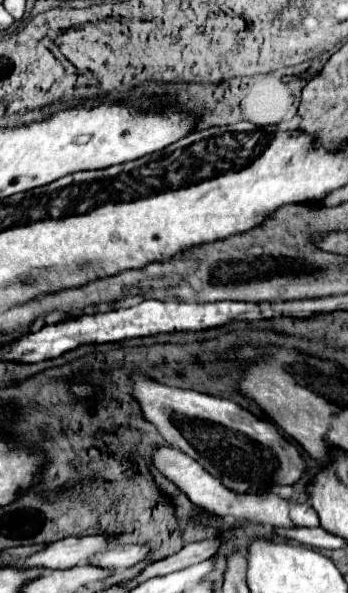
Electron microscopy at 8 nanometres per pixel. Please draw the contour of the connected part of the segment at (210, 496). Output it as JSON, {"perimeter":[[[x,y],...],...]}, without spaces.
{"perimeter":[[[155,447],[151,451],[151,463],[153,467],[163,473],[177,489],[181,489],[189,501],[193,501],[195,505],[209,509],[221,517],[231,517],[231,519],[247,519],[247,521],[257,521],[263,525],[271,525],[271,527],[295,527],[293,521],[289,519],[289,501],[283,499],[277,493],[265,493],[265,495],[255,495],[255,493],[235,493],[233,489],[227,489],[221,479],[213,477],[211,473],[207,473],[197,461],[193,461],[191,457],[187,457],[185,453],[181,453],[175,447]]]}

